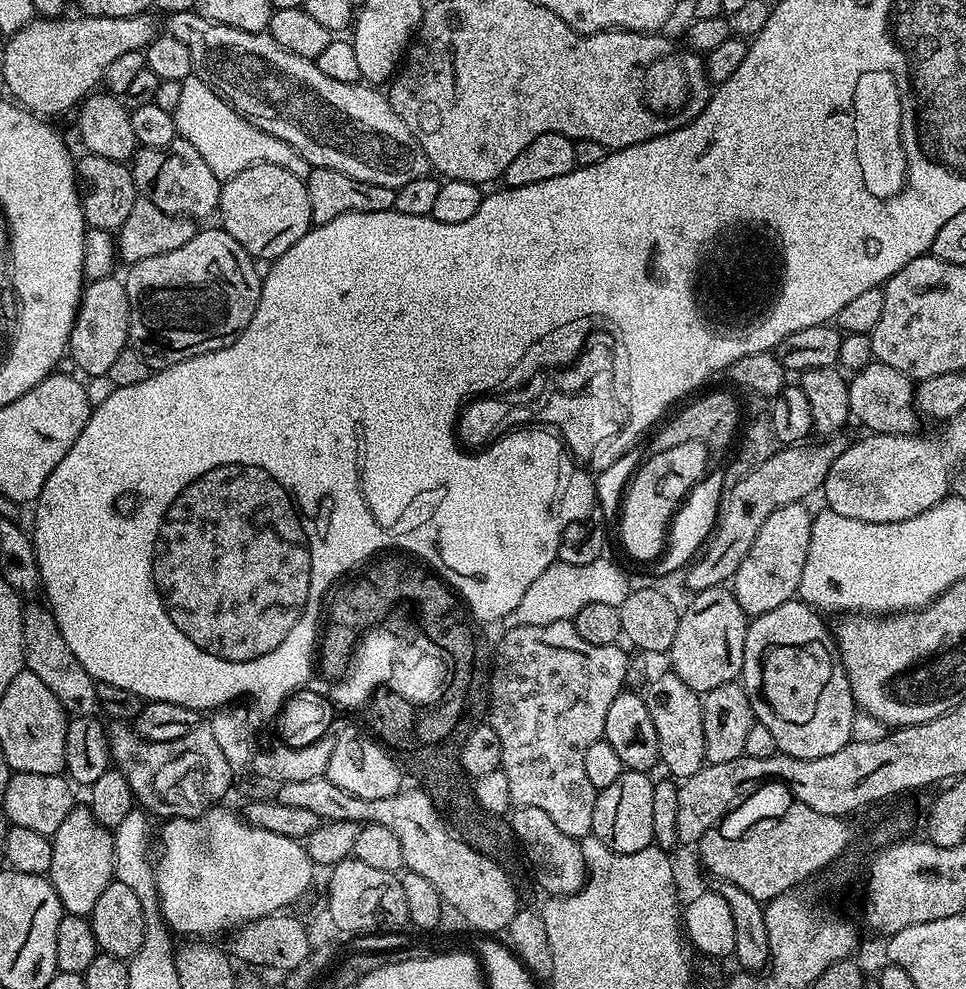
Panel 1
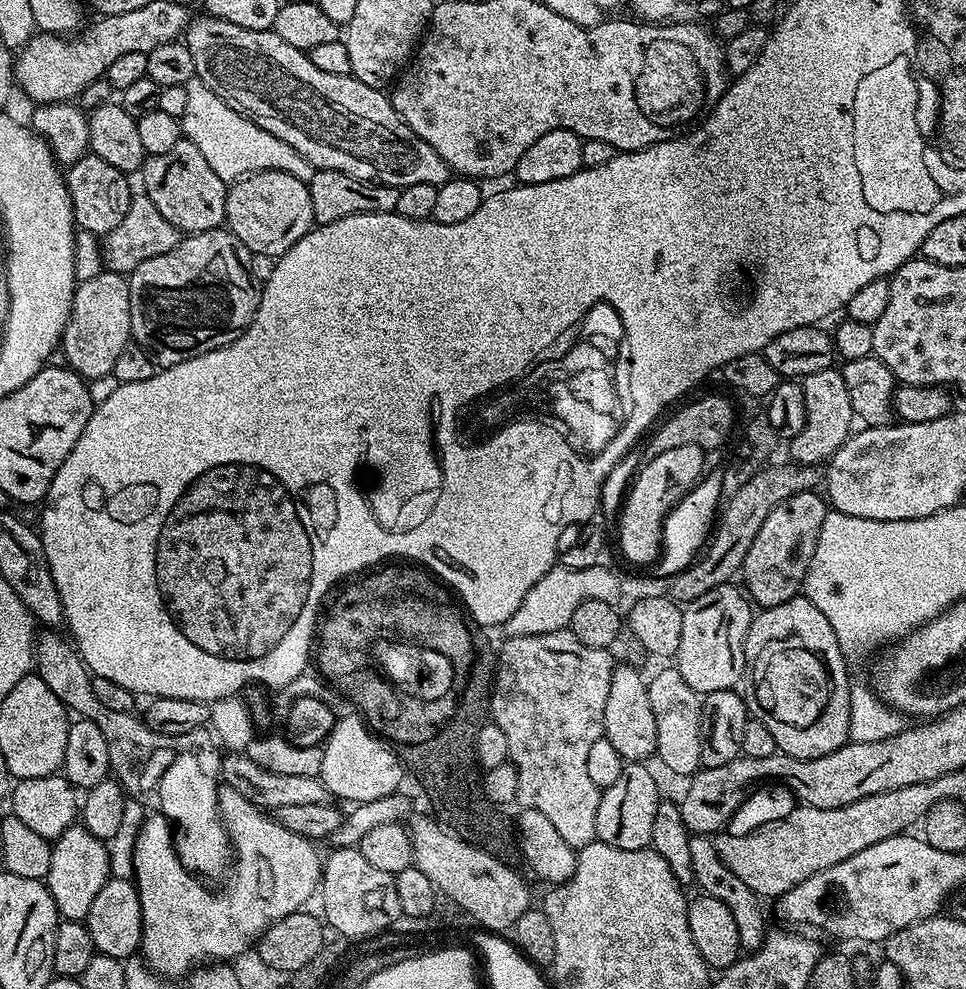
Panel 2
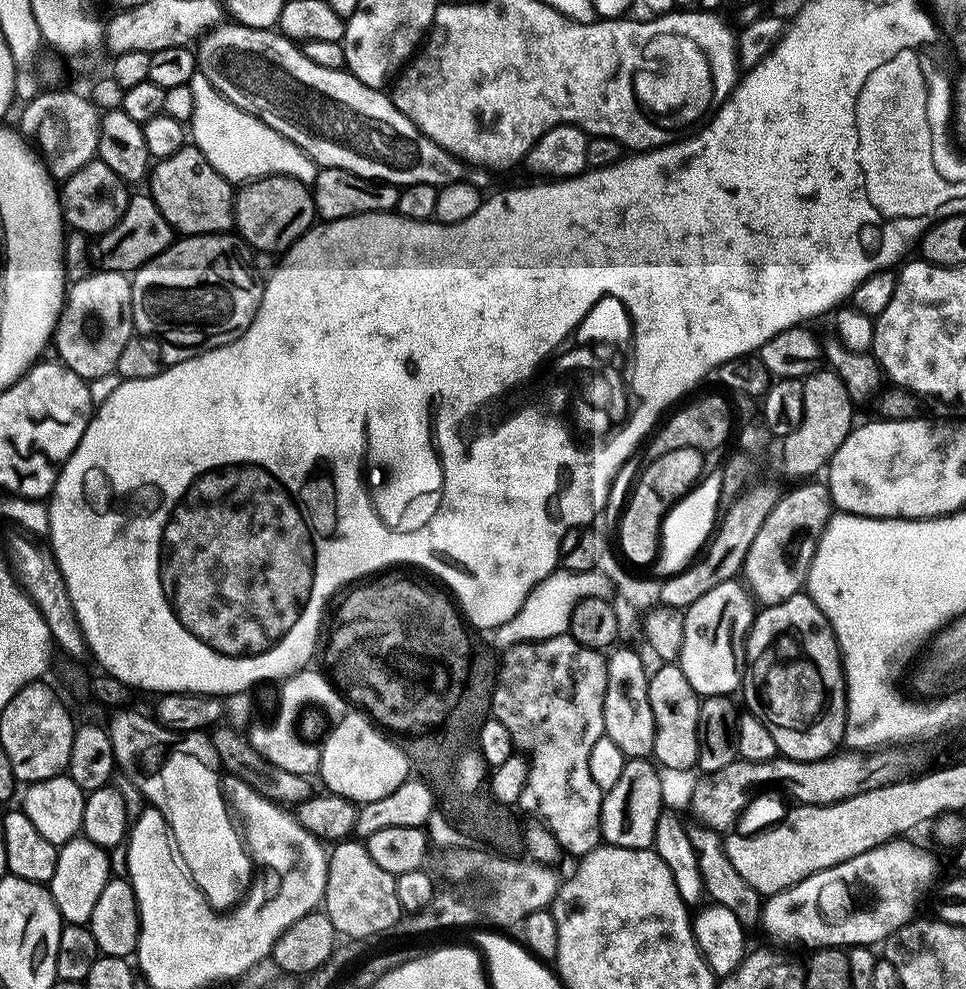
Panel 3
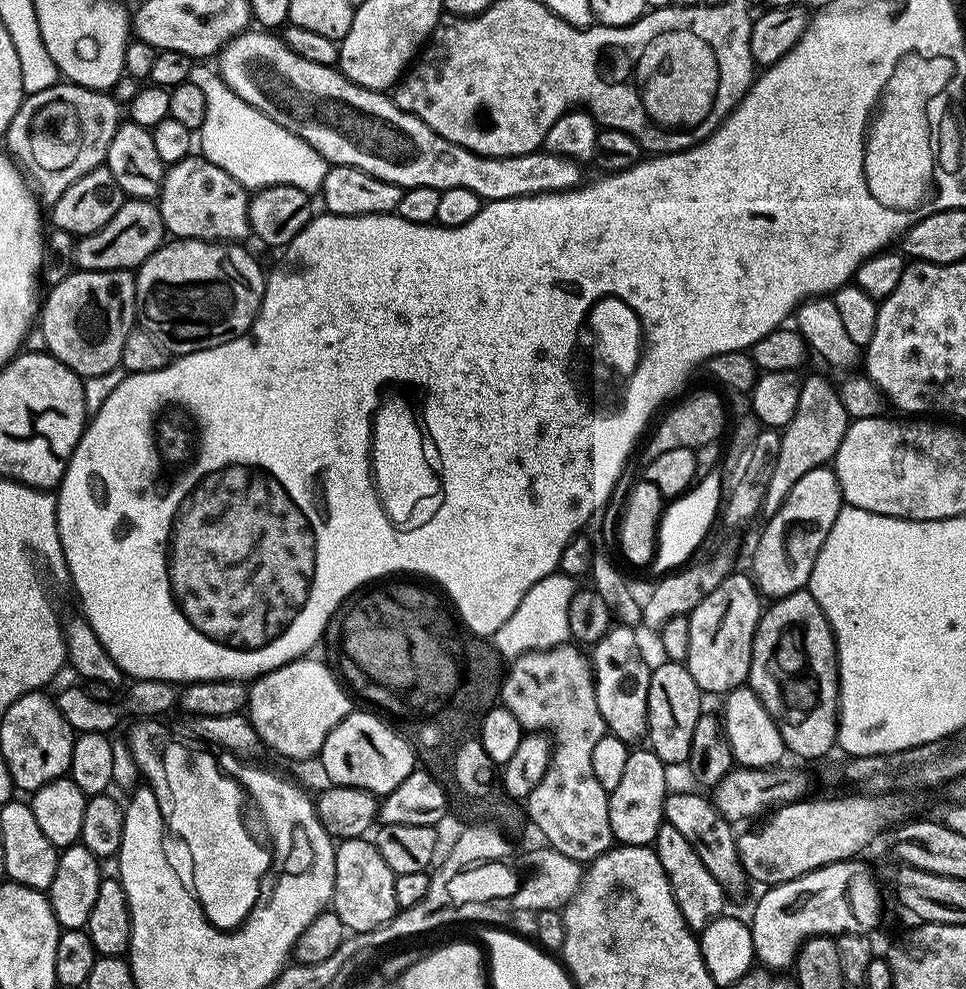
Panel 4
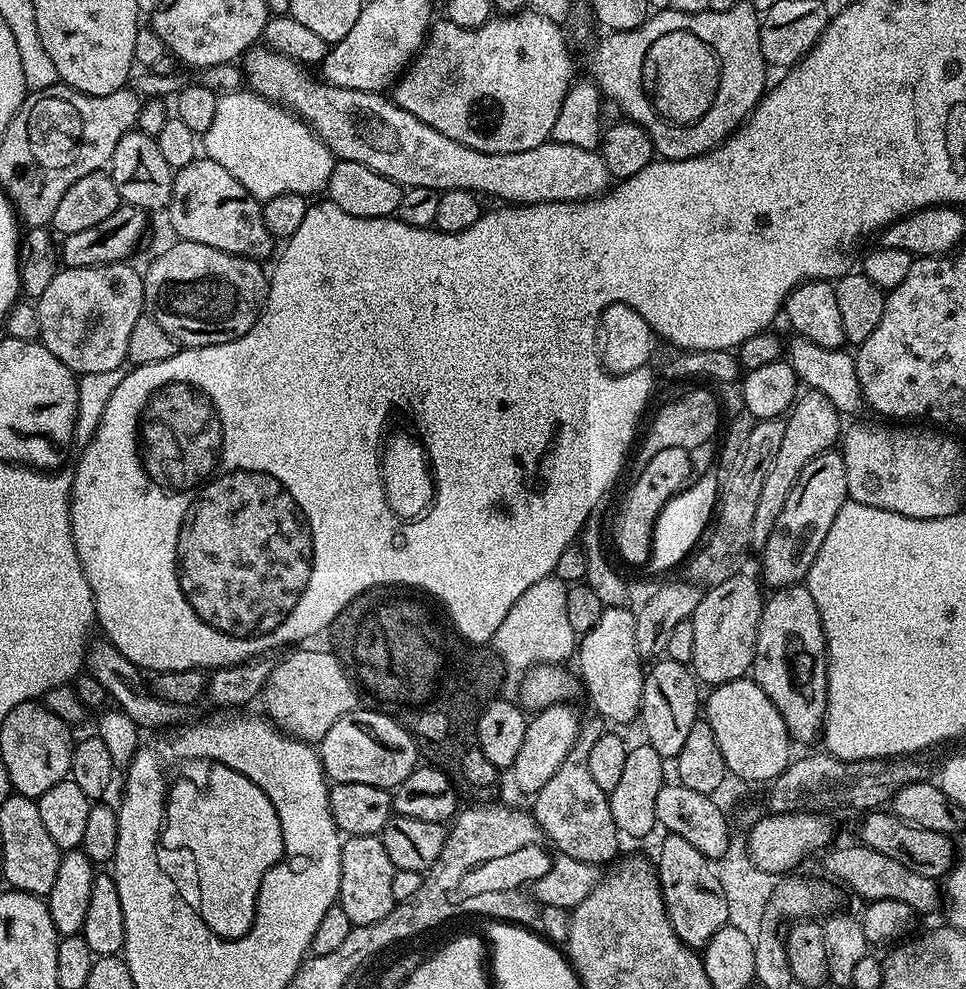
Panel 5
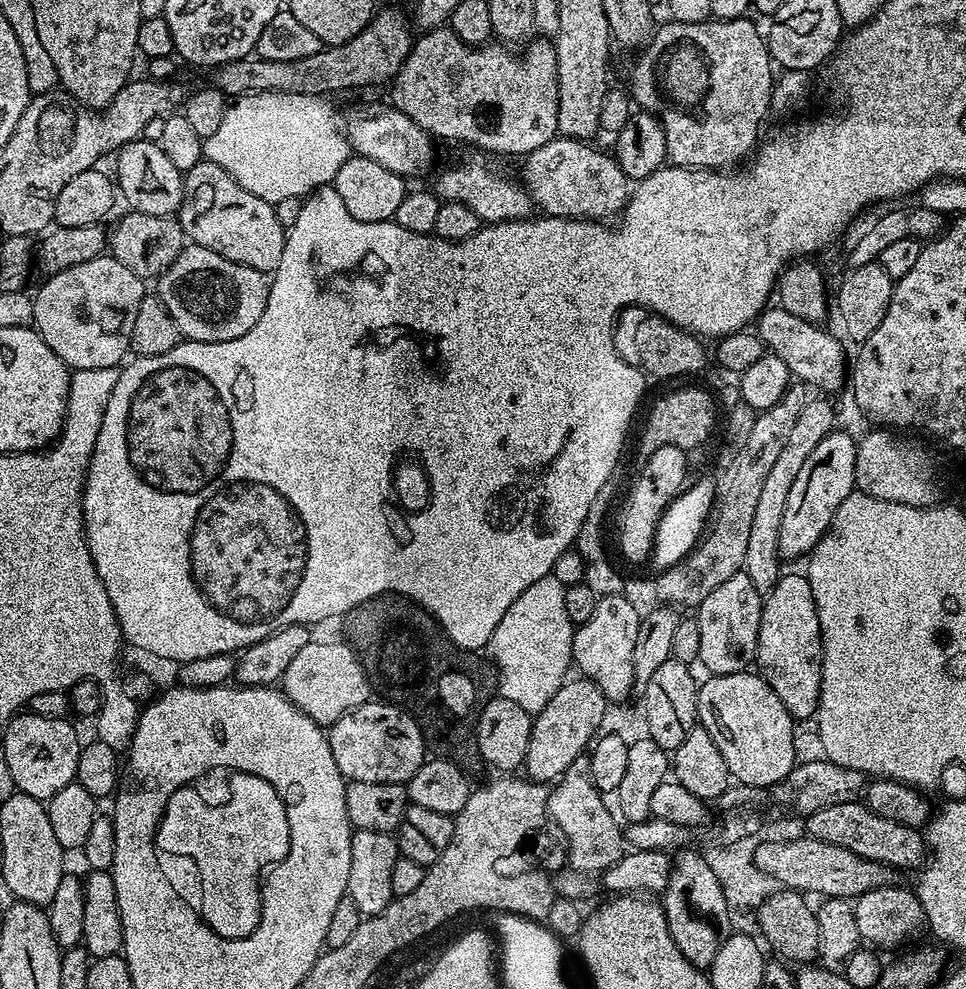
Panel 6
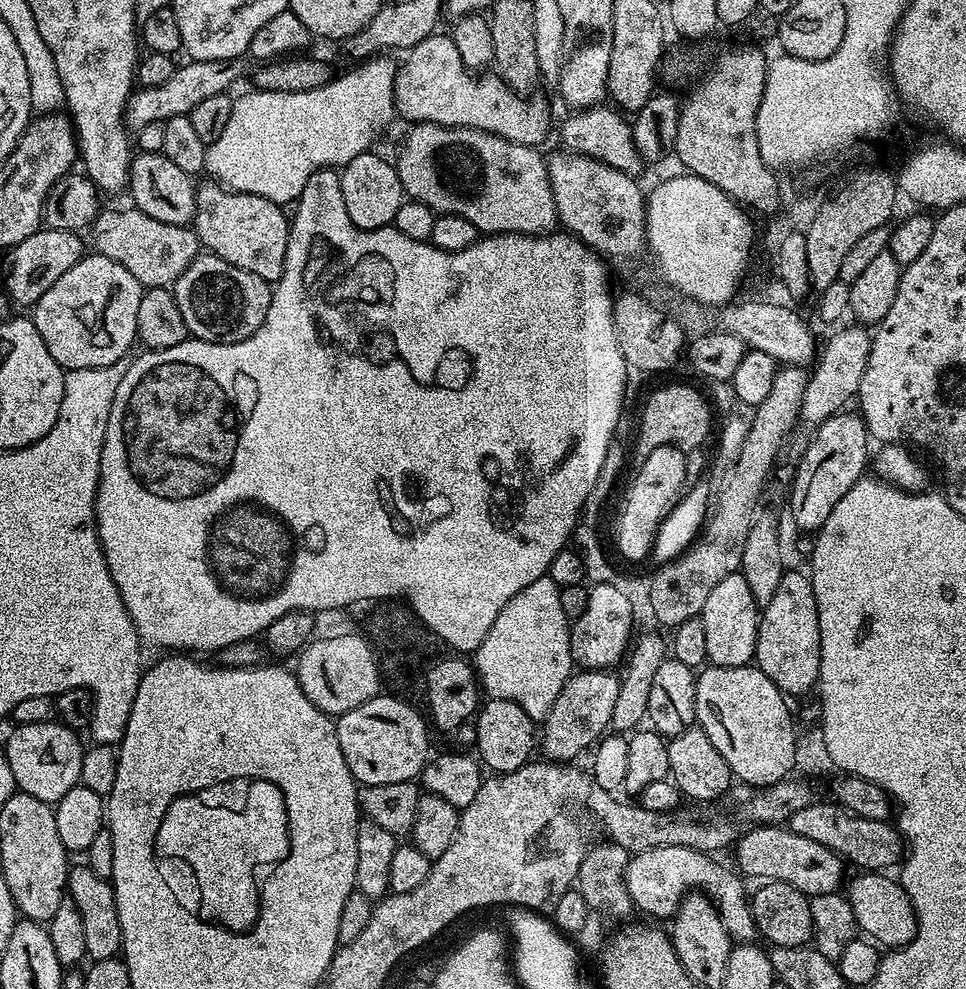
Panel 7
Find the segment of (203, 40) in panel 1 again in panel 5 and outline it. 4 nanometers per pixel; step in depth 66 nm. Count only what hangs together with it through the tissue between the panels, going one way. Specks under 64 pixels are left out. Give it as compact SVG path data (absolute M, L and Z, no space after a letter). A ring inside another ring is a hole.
M253 46L244 53L242 69L247 87L251 91L271 104L290 106L291 111L324 141L327 148L332 151L333 157L350 162L362 162L362 166L370 166L370 170L390 178L405 189L435 188L441 193L457 188L483 194L485 197L497 196L500 199L497 201L507 202L512 206L523 206L571 204L590 200L601 195L610 184L606 162L596 150L582 150L578 146L549 142L534 146L534 150L522 150L510 154L479 152L470 146L462 146L462 142L454 142L446 138L446 134L438 134L438 130L426 126L426 122L414 118L414 114L399 108L387 95L343 89L342 86L318 82L316 76L314 78L308 73L311 71L307 67L298 65L290 58L263 46Z

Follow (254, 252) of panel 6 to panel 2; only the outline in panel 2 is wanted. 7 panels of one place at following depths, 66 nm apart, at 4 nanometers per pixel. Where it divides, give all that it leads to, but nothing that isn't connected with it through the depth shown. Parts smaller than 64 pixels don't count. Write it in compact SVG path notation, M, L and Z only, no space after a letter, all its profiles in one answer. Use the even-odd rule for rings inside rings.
M181 138L178 146L171 148L167 154L148 156L142 169L143 176L143 195L158 206L162 218L180 229L181 233L205 232L225 223L229 185L214 174L210 162L202 158L202 150L198 150L198 146L191 144L187 138Z

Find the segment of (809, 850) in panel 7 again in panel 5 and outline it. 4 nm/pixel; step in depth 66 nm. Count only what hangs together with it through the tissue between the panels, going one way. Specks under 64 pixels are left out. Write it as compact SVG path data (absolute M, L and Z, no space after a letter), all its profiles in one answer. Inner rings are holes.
M853 842L849 848L835 848L823 853L825 872L823 875L841 889L849 888L854 895L861 896L862 901L894 899L906 902L918 914L932 912L939 904L941 907L942 888L941 885L940 888L936 885L939 883L933 877L918 874L918 870L914 870L910 865L894 862L894 858L886 858L886 854L878 854L878 850L868 848L859 842Z

